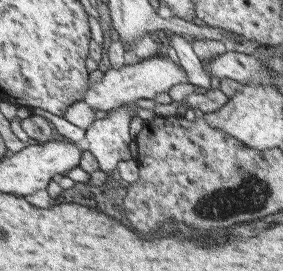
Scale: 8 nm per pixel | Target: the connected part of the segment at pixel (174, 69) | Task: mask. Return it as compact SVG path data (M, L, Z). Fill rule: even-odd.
M159 55L119 69L111 67L101 81L91 83L84 101L97 111L109 112L121 105L134 103L139 98L155 98L159 92L168 92L173 85L181 83L189 83L185 70L179 64L174 64L169 57Z

